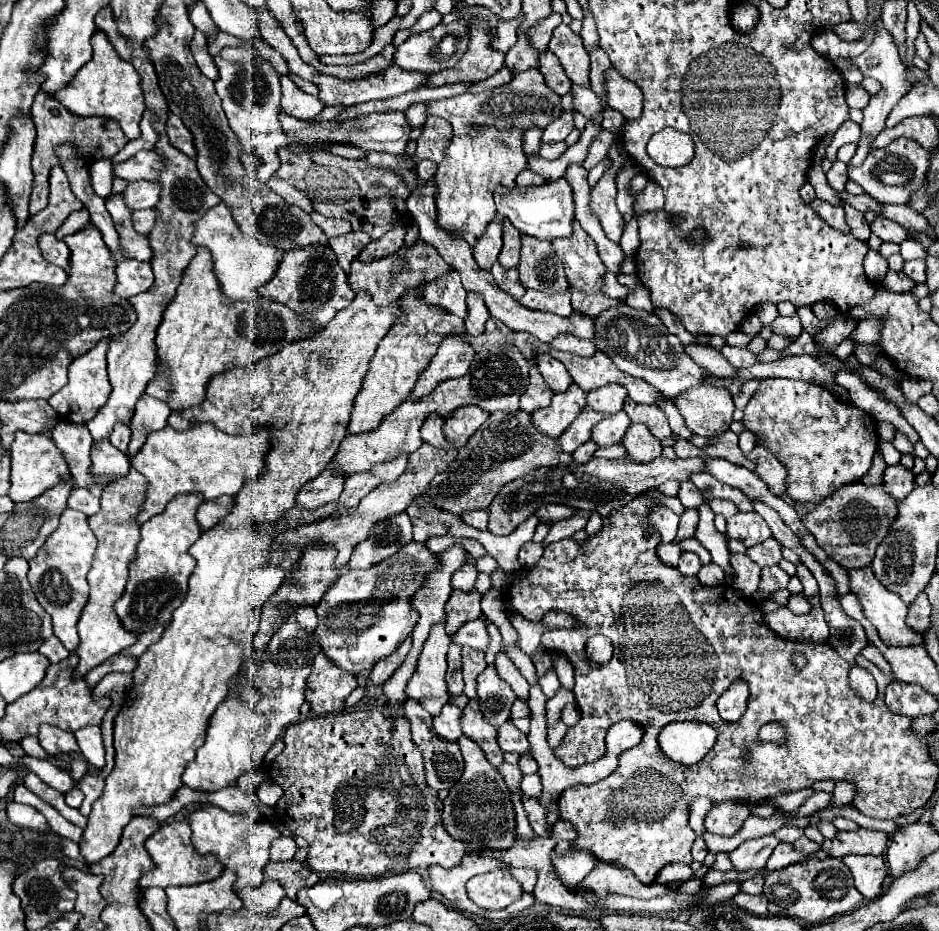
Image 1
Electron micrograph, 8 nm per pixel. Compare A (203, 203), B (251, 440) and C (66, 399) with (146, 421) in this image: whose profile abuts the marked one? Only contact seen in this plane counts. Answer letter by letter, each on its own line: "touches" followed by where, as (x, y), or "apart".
A: touches (134, 408)
B: touches (146, 439)
C: apart

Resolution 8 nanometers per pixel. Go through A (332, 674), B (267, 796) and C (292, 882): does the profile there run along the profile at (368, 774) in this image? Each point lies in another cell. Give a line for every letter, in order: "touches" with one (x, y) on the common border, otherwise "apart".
A: touches (330, 712)
B: touches (279, 787)
C: touches (311, 867)

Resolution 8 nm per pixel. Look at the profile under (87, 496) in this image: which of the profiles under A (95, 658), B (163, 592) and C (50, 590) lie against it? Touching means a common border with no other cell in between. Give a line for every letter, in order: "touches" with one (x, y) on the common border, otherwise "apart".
A: touches (100, 502)
B: apart
C: touches (78, 510)

